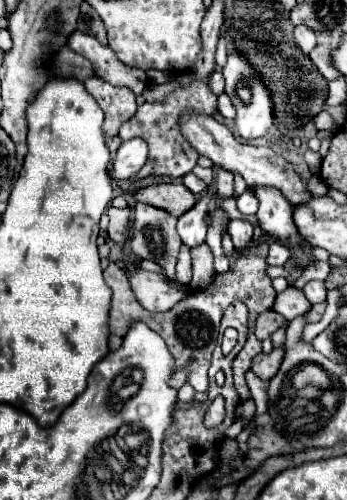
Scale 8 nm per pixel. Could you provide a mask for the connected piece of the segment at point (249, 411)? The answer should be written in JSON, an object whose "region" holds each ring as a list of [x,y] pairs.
{"region":[[[252,398],[246,400],[246,402],[241,403],[237,407],[237,410],[240,413],[240,415],[243,417],[244,420],[243,428],[245,429],[249,425],[251,419],[255,414],[256,406],[254,400],[252,400]]]}

